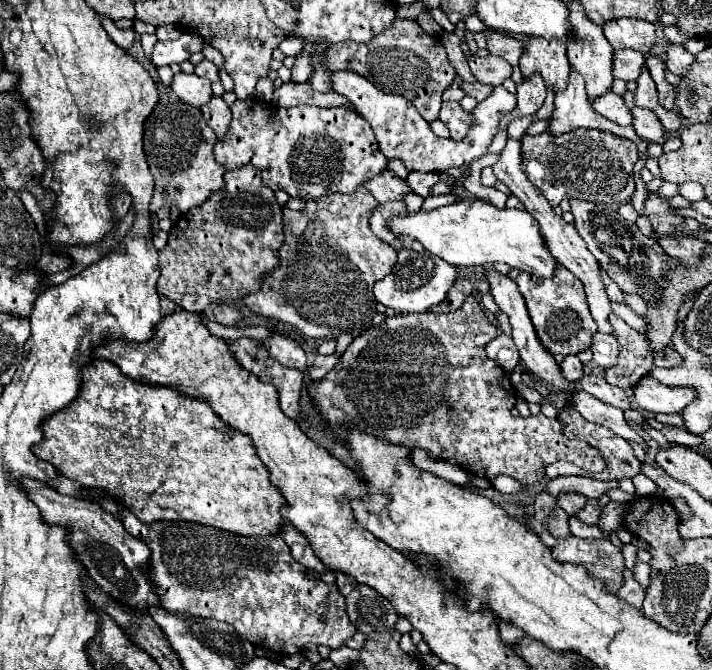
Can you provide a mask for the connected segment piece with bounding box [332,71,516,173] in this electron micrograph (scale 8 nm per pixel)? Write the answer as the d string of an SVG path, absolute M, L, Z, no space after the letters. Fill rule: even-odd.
M334 71L332 83L334 83L334 91L344 95L354 105L354 109L370 123L378 147L386 155L386 159L388 161L400 159L408 171L420 171L420 173L442 173L448 171L450 167L462 167L464 163L472 163L474 159L484 157L498 131L500 119L516 107L516 95L508 93L502 85L494 87L492 95L480 101L472 109L474 123L470 125L468 135L462 141L454 141L450 137L444 139L434 135L428 123L424 121L424 117L416 111L416 107L412 107L410 101L406 101L400 95L388 95L380 91L362 75L356 75L352 71Z

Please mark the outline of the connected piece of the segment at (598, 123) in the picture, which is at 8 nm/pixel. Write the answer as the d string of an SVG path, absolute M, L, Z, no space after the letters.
M572 71L572 73L570 73L570 79L568 79L568 87L566 87L564 91L556 93L554 111L552 111L552 115L550 115L546 121L548 121L548 133L550 133L552 137L562 135L562 133L568 133L568 131L574 131L574 129L578 129L578 127L592 127L592 129L608 131L608 133L614 133L614 135L626 137L626 139L630 139L630 141L636 141L639 156L645 160L645 167L651 171L654 177L662 179L658 159L648 156L648 143L639 138L638 135L632 131L632 127L620 127L620 125L616 125L616 123L612 123L612 121L604 119L602 115L596 115L596 111L592 109L592 105L590 105L588 97L586 97L586 91L584 91L584 81L582 81L582 77L580 77L578 73L574 73L574 71Z

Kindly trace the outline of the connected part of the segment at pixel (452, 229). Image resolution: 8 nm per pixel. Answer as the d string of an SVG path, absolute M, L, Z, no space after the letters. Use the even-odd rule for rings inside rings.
M482 199L454 201L434 211L394 217L390 227L400 235L418 239L424 249L458 267L492 267L494 263L506 263L544 279L550 279L556 273L556 267L560 267L560 261L548 251L544 235L528 211L508 207L498 209Z

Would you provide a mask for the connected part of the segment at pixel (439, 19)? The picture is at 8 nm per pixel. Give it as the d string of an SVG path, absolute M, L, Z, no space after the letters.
M436 7L436 9L428 9L426 11L430 17L434 17L434 21L444 29L444 31L448 31L448 33L454 33L456 31L456 25L446 17L446 13L440 9L440 7Z

